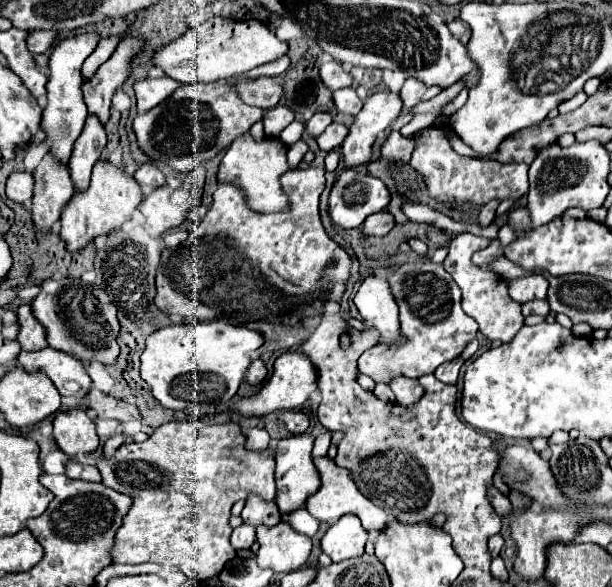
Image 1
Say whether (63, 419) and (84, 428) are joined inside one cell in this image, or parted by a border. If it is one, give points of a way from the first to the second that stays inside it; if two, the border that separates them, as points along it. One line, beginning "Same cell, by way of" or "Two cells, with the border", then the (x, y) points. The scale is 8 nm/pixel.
Same cell, by way of (74, 427)

